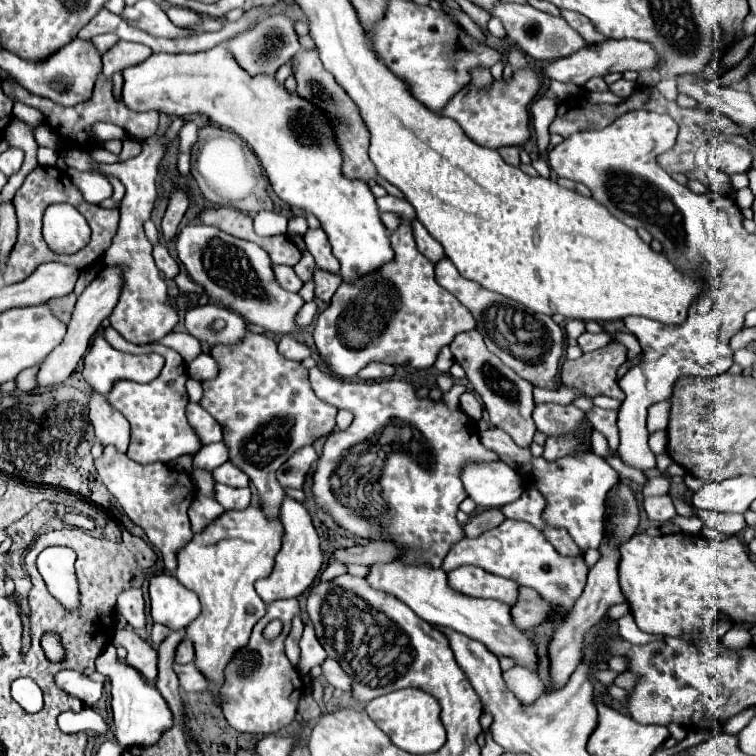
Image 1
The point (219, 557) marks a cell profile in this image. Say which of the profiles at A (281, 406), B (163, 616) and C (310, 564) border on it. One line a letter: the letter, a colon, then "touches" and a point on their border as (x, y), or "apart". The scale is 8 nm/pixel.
A: touches (264, 514)
B: touches (194, 593)
C: touches (272, 564)

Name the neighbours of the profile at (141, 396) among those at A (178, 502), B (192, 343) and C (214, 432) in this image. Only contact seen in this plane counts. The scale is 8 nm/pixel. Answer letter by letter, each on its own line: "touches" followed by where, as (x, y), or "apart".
A: touches (141, 463)
B: touches (172, 349)
C: touches (192, 426)

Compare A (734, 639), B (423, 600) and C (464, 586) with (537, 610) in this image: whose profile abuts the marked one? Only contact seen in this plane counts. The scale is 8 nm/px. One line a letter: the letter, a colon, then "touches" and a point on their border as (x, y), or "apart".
A: apart
B: touches (513, 623)
C: touches (516, 596)

